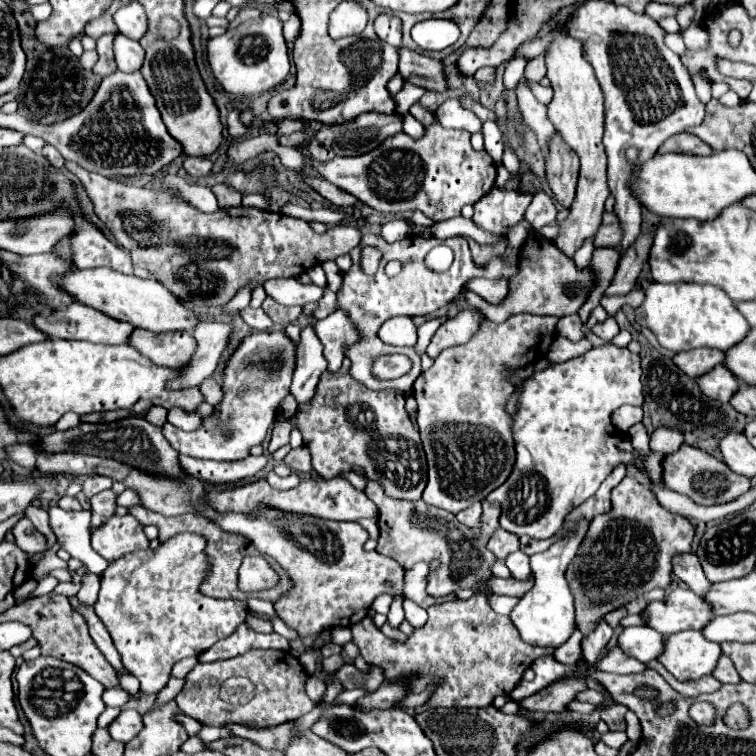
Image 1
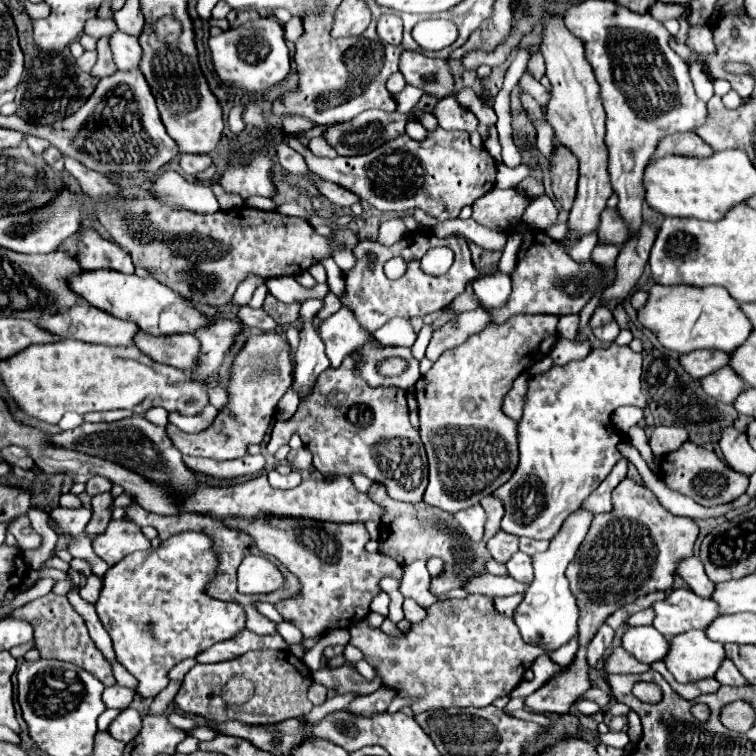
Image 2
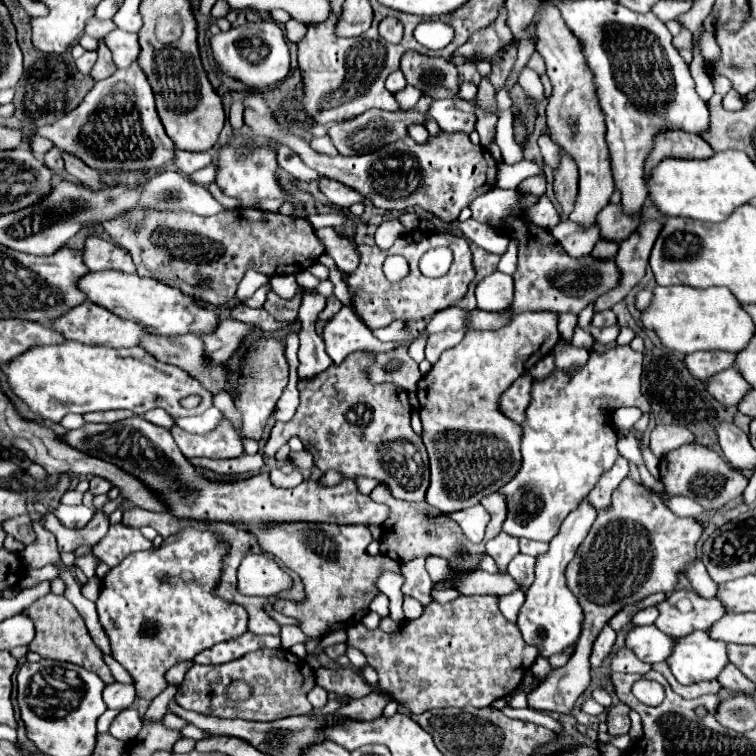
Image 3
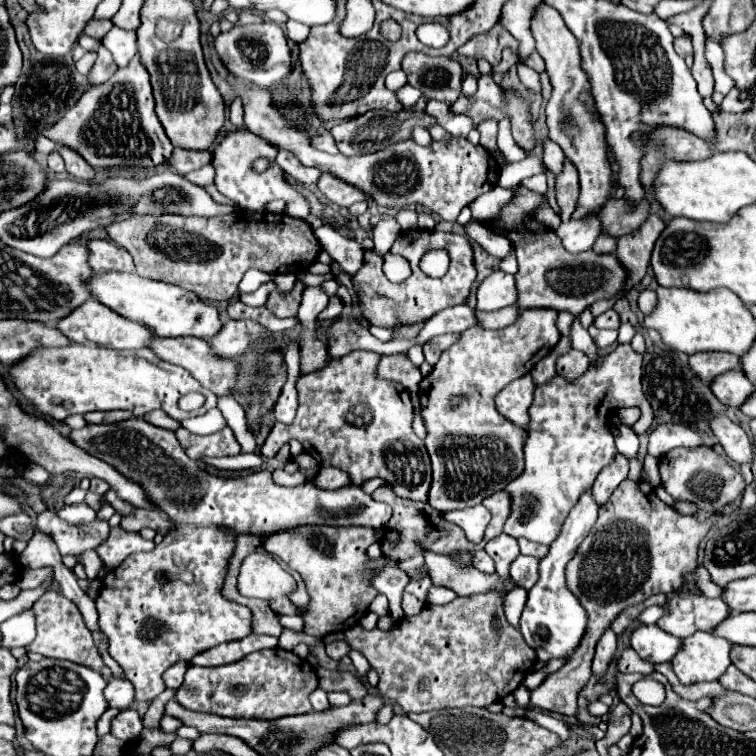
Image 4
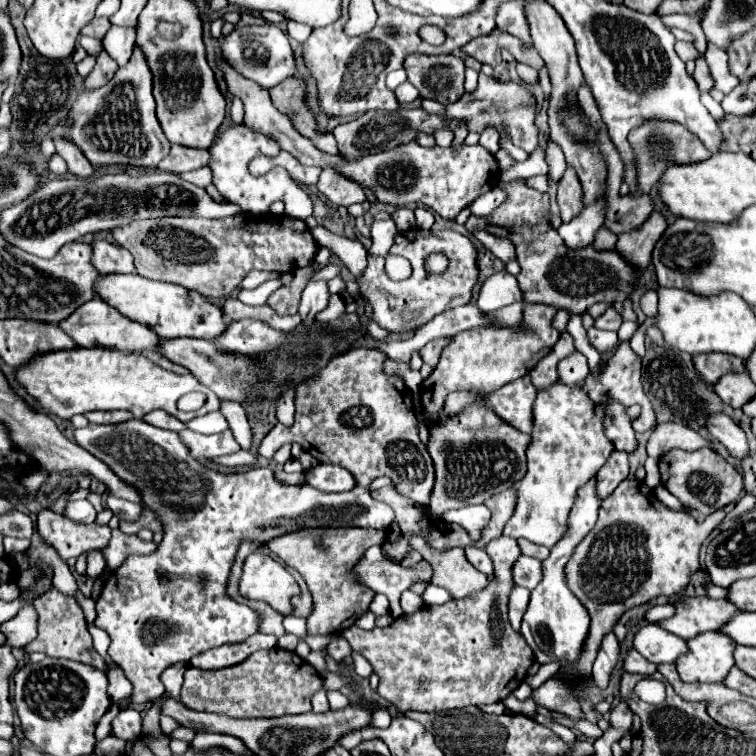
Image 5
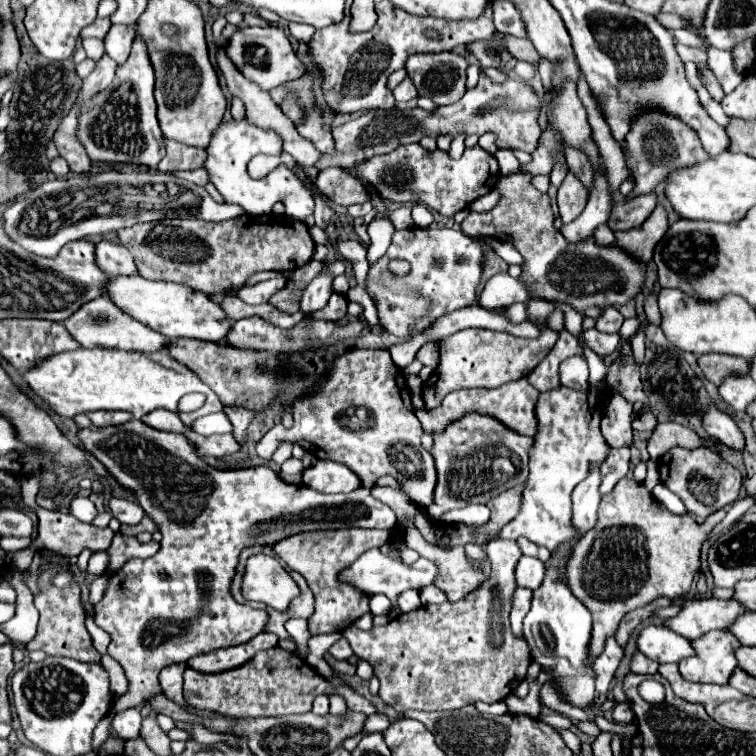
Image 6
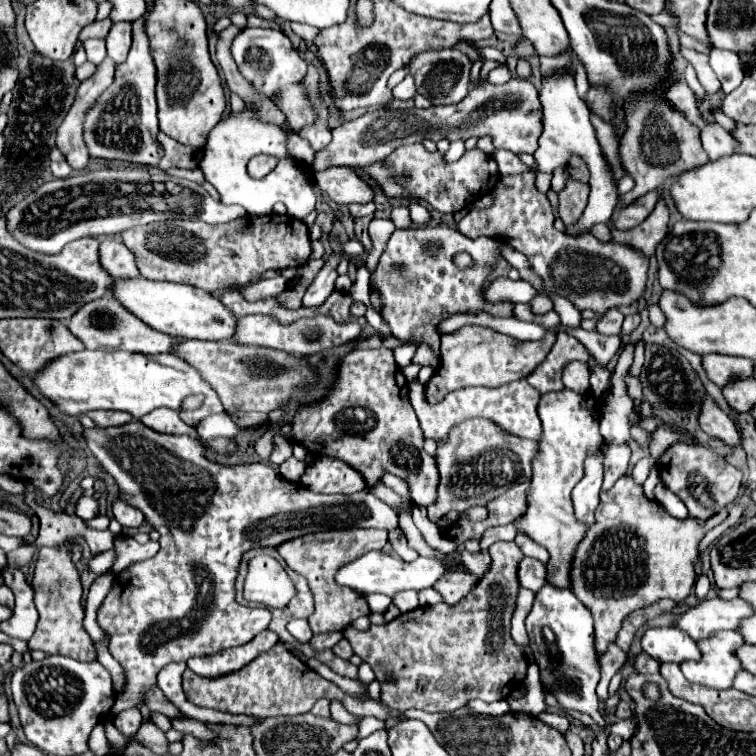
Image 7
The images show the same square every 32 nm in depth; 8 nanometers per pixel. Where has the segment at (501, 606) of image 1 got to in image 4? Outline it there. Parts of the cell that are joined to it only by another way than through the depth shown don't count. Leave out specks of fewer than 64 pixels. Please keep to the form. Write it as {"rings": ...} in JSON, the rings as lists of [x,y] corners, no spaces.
{"rings":[[[514,586],[508,594],[506,594],[506,602],[504,602],[504,610],[506,610],[506,618],[514,624],[514,628],[518,628],[520,622],[520,614],[524,610],[524,604],[528,600],[528,590]]]}

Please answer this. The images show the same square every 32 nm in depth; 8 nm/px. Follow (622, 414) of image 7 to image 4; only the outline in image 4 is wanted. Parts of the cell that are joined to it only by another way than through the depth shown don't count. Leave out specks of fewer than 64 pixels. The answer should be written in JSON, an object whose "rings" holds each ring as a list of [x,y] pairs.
{"rings":[[[618,408],[612,410],[608,426],[612,428],[612,434],[616,436],[616,448],[618,448],[618,452],[622,452],[628,458],[634,458],[636,452],[638,452],[638,444],[640,442],[638,442],[636,432],[618,418]]]}

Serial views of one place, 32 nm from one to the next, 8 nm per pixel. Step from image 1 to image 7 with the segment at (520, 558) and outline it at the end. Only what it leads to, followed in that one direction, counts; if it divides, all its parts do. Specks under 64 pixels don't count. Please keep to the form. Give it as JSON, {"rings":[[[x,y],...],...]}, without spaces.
{"rings":[[[524,558],[518,570],[520,586],[538,592],[546,584],[546,566],[534,558]]]}

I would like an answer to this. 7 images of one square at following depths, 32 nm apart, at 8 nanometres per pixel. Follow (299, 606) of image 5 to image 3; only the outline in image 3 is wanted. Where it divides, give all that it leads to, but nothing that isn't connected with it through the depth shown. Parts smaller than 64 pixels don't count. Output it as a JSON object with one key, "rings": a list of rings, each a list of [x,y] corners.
{"rings":[[[290,572],[289,574],[293,582],[292,588],[286,592],[282,592],[280,597],[295,602],[304,602],[304,586],[302,586],[302,582],[300,582],[300,577],[294,572]]]}

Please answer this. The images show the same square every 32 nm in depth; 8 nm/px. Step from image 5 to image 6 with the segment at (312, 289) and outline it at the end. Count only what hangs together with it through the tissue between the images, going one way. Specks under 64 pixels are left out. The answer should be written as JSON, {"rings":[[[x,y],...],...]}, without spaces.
{"rings":[[[318,274],[308,284],[308,288],[304,290],[300,308],[302,310],[320,310],[320,308],[324,308],[324,304],[328,302],[328,298],[332,294],[332,280],[334,280],[332,274]]]}

